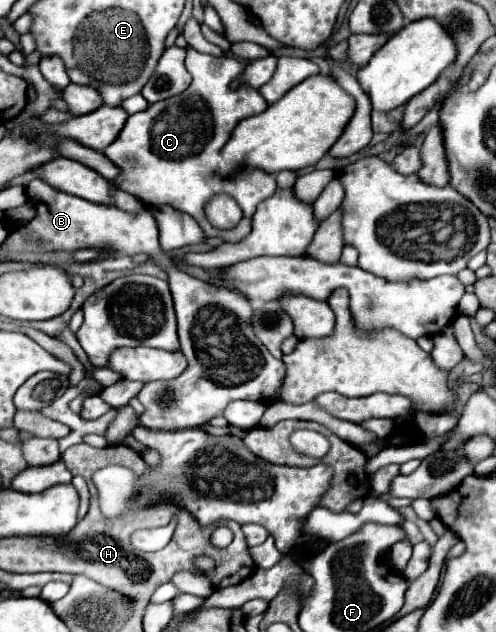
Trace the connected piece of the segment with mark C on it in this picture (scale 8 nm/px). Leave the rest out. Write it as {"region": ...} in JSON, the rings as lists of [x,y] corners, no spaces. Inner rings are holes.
{"region":[[[190,46],[186,52],[186,68],[192,74],[192,84],[188,90],[168,100],[156,102],[138,114],[132,114],[116,142],[112,142],[104,154],[122,170],[122,174],[114,180],[118,188],[144,200],[146,206],[170,204],[176,210],[190,214],[204,230],[206,238],[222,238],[224,242],[236,244],[250,234],[256,206],[274,194],[276,174],[246,166],[236,170],[232,178],[224,180],[210,164],[210,156],[224,148],[240,120],[264,112],[268,102],[264,102],[264,96],[256,88],[250,88],[244,82],[232,90],[232,82],[244,72],[244,64],[240,60],[200,54]],[[214,194],[230,194],[242,208],[244,218],[236,228],[212,230],[208,224],[204,216],[204,204]]]}

